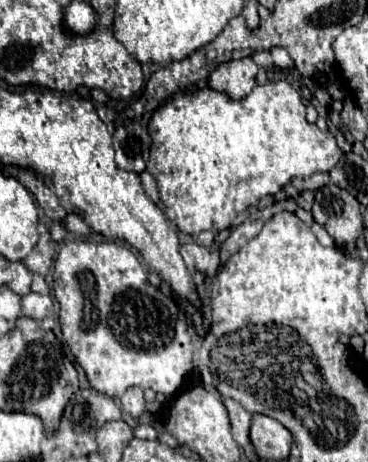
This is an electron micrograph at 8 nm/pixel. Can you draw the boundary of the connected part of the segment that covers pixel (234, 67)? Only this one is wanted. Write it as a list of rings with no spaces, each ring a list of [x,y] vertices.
[[[252,57],[228,61],[210,75],[208,85],[230,99],[244,99],[256,85],[258,69],[260,67],[252,61]]]

